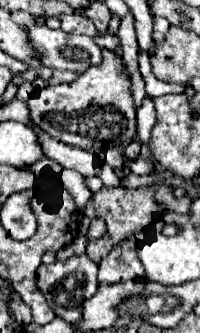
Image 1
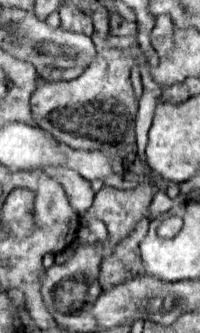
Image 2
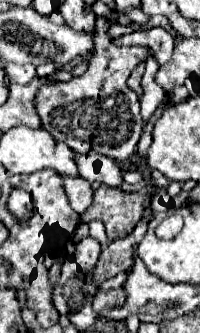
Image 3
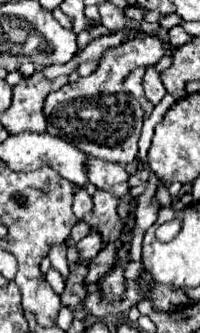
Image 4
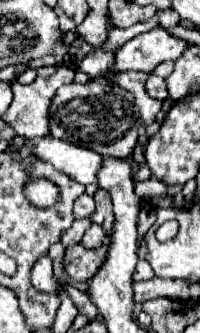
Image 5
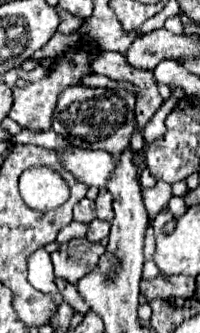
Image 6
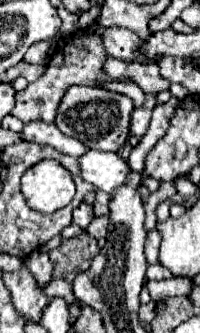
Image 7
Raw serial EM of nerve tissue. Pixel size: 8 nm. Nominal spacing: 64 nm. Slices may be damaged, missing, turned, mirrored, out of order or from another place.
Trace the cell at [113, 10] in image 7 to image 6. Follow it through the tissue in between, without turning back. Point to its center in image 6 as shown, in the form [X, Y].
[132, 15]

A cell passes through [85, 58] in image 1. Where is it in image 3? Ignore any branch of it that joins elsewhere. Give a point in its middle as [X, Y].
[22, 33]

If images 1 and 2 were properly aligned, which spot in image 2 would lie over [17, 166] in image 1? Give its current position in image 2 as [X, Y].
[17, 165]

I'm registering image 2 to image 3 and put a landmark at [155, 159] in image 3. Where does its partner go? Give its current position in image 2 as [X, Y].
[153, 159]

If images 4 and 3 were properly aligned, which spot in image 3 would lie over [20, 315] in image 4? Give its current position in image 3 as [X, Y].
[21, 316]

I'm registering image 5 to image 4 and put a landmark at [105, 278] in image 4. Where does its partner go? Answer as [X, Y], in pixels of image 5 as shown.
[105, 279]

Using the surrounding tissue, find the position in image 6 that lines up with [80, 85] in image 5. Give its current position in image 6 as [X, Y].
[80, 86]

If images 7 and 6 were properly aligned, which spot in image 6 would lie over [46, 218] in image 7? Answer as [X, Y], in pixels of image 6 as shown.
[45, 217]

